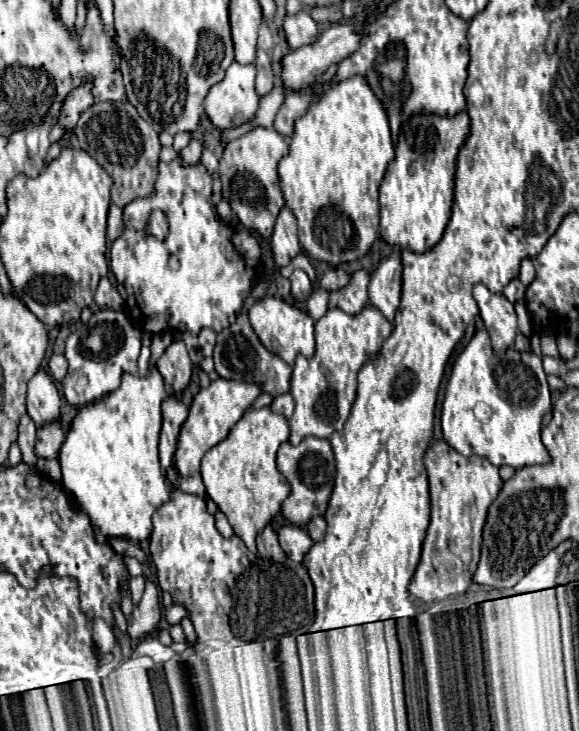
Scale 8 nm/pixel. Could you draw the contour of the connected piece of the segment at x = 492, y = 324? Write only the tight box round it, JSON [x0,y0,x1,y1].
[474,284,518,354]

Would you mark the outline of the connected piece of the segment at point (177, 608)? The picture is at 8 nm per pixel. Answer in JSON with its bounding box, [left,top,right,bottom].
[164,604,187,625]

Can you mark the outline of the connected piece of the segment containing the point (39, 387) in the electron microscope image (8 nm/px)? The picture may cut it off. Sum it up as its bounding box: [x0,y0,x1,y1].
[26,372,60,428]

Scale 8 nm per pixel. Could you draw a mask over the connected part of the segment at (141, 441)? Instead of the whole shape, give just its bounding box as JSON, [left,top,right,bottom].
[58,370,170,540]

